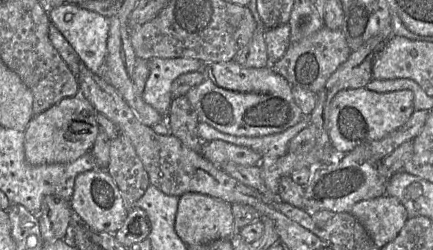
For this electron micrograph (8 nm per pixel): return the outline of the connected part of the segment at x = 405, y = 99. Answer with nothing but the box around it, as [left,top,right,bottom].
[329,87,415,156]

